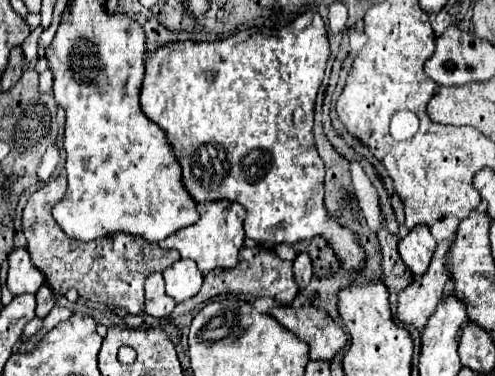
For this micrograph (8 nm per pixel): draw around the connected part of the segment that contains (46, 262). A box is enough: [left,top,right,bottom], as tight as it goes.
[24,176,180,314]

